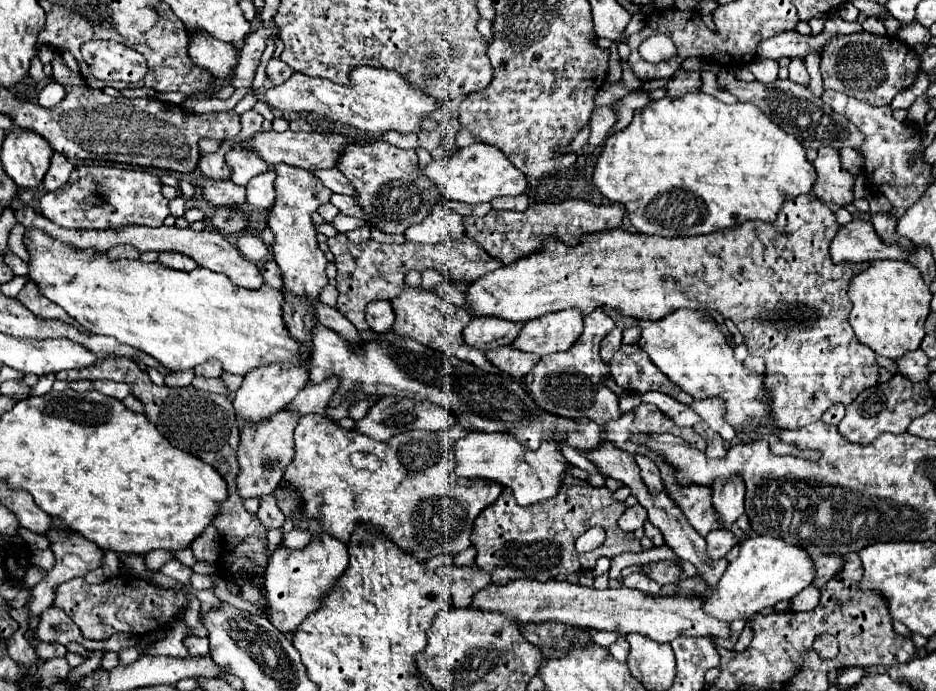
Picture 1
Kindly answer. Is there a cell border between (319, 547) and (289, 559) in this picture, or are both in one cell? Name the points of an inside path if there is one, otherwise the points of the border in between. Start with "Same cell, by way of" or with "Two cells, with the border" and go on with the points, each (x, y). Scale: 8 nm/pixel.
Same cell, by way of (305, 558)

